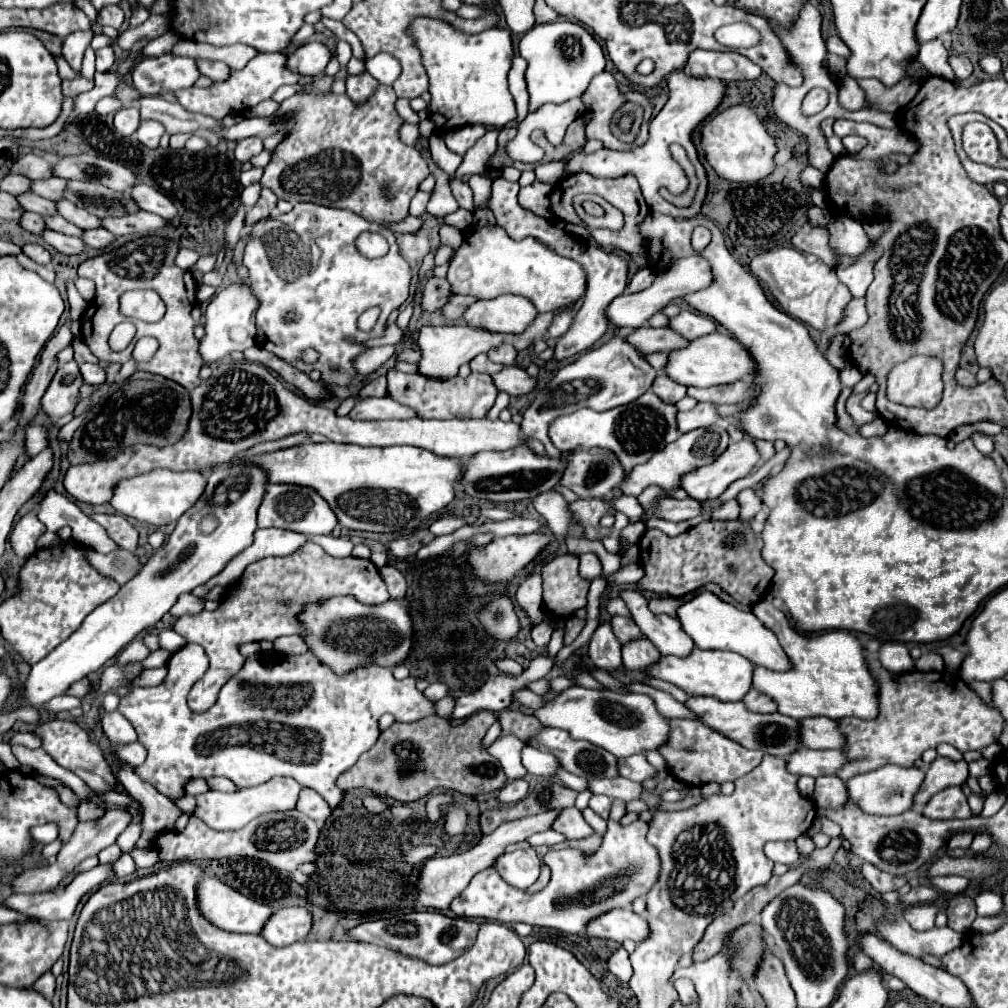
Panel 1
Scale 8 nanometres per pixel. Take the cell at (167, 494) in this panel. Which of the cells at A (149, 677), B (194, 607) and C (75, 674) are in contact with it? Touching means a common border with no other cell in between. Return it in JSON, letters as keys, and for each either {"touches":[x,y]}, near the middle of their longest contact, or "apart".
{"A":"apart","B":"apart","C":{"touches":[195,502]}}

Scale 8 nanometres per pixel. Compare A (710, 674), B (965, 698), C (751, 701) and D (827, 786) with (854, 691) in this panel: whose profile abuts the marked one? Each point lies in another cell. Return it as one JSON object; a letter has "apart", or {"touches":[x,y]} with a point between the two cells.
{"A":{"touches":[751,676]},"B":{"touches":[875,695]},"C":{"touches":[766,696]},"D":"apart"}

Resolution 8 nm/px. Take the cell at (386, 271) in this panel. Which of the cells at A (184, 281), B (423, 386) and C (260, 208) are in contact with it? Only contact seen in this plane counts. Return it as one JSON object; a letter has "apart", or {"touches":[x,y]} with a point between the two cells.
{"A":"apart","B":"apart","C":{"touches":[260,220]}}

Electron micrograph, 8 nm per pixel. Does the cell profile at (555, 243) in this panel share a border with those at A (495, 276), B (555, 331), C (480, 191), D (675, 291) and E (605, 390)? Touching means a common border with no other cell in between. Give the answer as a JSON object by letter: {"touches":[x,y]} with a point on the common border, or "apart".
{"A":{"touches":[550,248]},"B":{"touches":[568,328]},"C":{"touches":[490,194]},"D":{"touches":[608,305]},"E":{"touches":[579,354]}}

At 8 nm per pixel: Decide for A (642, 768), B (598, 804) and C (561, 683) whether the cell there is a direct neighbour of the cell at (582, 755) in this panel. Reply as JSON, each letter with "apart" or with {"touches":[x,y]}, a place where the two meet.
{"A":{"touches":[616,767]},"B":"apart","C":"apart"}

